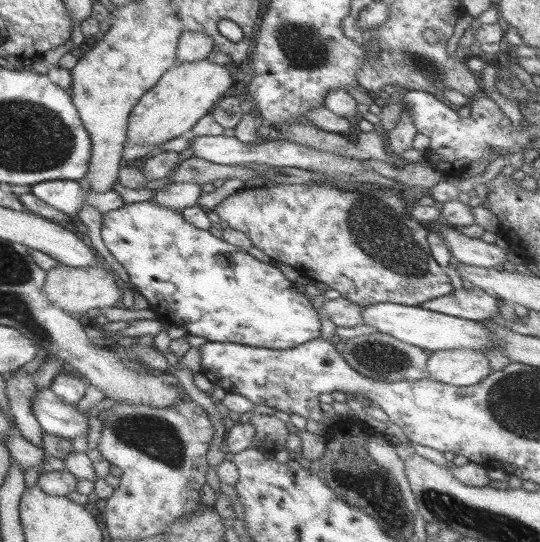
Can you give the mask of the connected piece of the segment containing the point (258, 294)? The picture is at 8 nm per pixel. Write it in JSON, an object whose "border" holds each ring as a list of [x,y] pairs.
{"border":[[[151,201],[124,205],[103,215],[101,237],[126,270],[136,291],[148,301],[162,322],[186,328],[190,335],[209,342],[252,345],[256,348],[284,350],[320,337],[320,318],[312,300],[298,292],[294,282],[284,277],[274,263],[264,263],[248,251],[224,242],[208,230],[196,228],[184,220],[180,211]]]}

